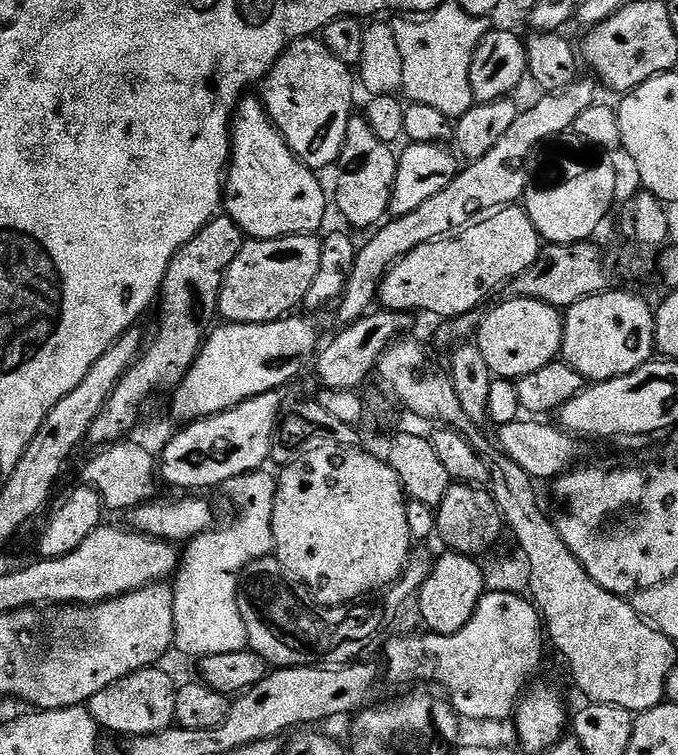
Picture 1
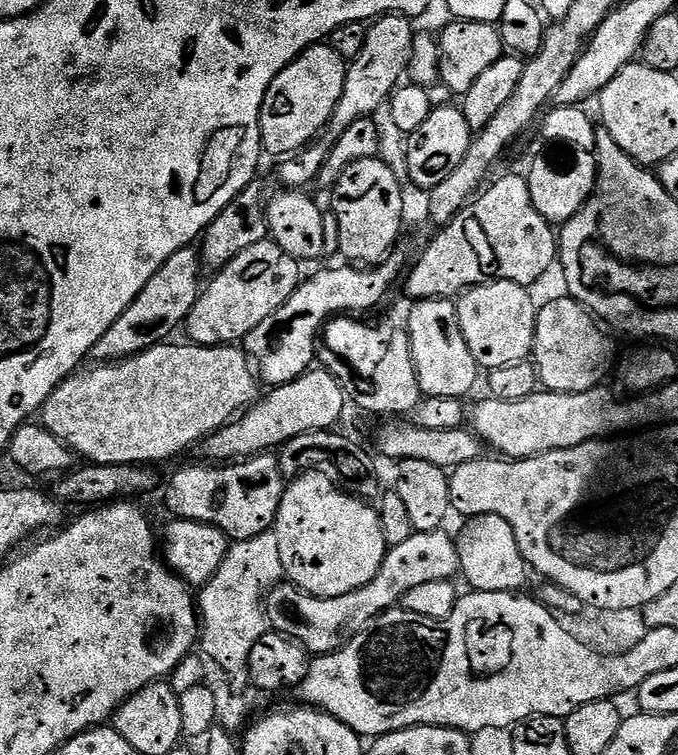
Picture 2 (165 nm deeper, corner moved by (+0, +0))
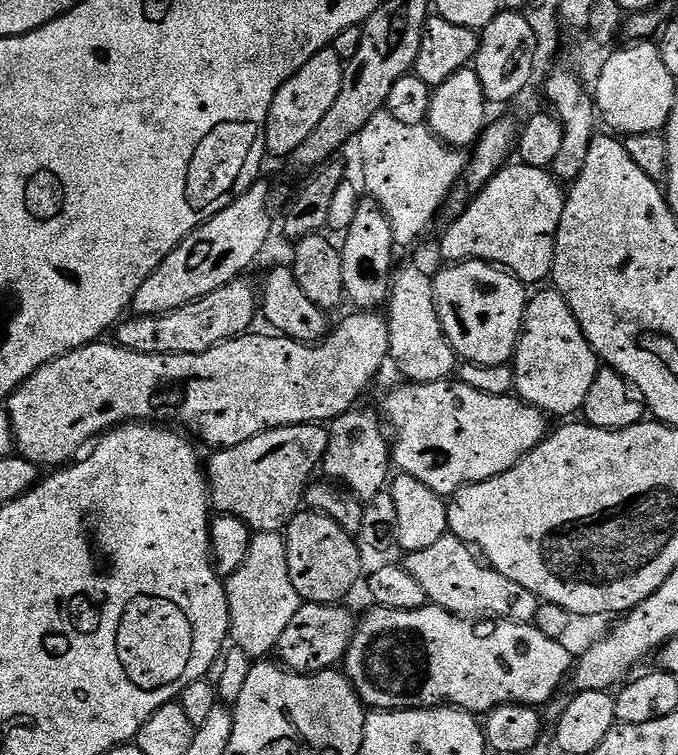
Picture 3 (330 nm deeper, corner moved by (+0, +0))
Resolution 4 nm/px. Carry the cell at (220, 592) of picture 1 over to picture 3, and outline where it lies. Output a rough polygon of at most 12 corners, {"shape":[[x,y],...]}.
{"shape":[[281,533],[226,580],[230,640],[275,653],[302,603]]}

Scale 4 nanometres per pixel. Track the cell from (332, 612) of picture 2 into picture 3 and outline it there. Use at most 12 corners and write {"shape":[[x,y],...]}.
{"shape":[[449,534],[402,567],[456,616],[533,623],[541,601]]}

